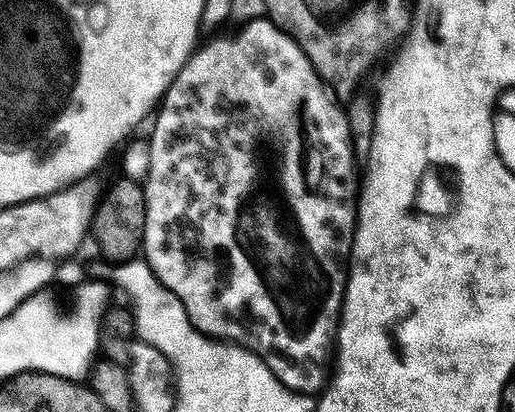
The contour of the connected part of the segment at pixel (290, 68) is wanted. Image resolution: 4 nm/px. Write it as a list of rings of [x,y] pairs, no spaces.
[[[268,17],[256,18],[250,22],[244,23],[244,26],[239,34],[233,35],[231,38],[217,38],[221,36],[213,36],[209,43],[198,45],[194,49],[191,57],[185,61],[183,68],[175,76],[175,80],[167,88],[164,98],[161,99],[160,109],[156,111],[155,117],[152,119],[153,131],[147,135],[147,141],[151,148],[151,168],[147,172],[143,189],[145,192],[145,231],[143,232],[143,260],[155,272],[155,276],[161,281],[164,286],[171,292],[175,292],[175,296],[179,296],[179,300],[183,304],[183,308],[187,312],[189,319],[192,320],[193,326],[197,330],[208,334],[211,338],[218,340],[228,340],[238,346],[244,346],[245,349],[253,351],[255,354],[261,355],[265,359],[267,368],[271,368],[271,372],[275,377],[283,383],[287,388],[297,391],[298,394],[307,394],[310,396],[316,395],[318,392],[325,389],[327,379],[331,374],[331,363],[335,358],[335,343],[337,340],[337,326],[341,323],[341,305],[345,299],[345,275],[347,273],[347,263],[349,261],[349,248],[353,244],[353,228],[357,225],[357,196],[359,193],[359,170],[355,165],[353,155],[352,136],[349,135],[348,120],[346,111],[343,109],[342,103],[339,104],[329,95],[330,87],[321,81],[321,75],[317,69],[311,64],[311,60],[307,60],[307,56],[303,52],[303,48],[299,48],[299,44],[289,34],[279,29],[275,23],[270,22]]]

